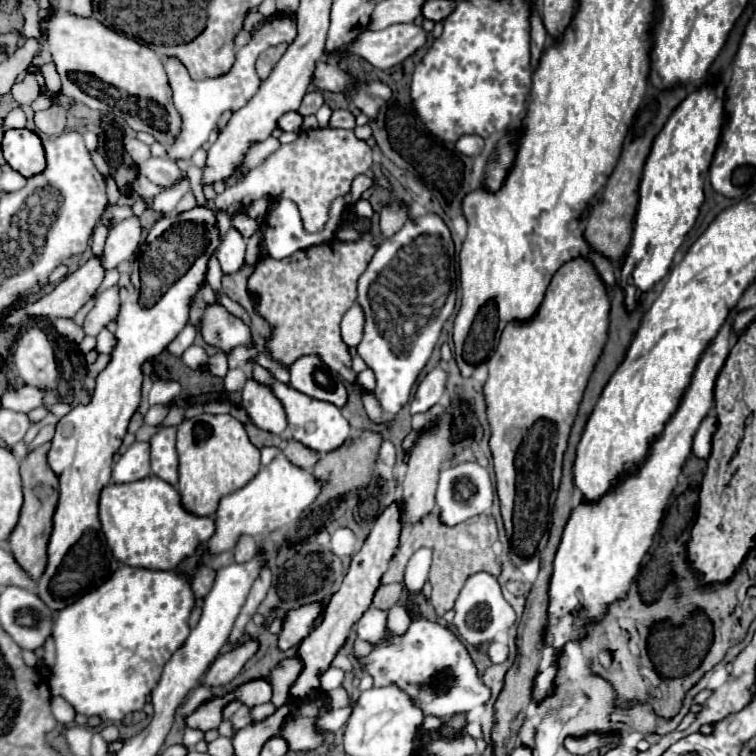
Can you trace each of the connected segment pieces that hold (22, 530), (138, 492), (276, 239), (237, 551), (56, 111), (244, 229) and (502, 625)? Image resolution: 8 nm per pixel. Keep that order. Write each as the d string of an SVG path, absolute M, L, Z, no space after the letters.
M44 443L36 451L30 453L20 463L20 473L22 473L22 489L24 489L24 505L20 511L20 519L14 527L14 531L8 537L8 549L14 555L16 563L28 573L32 581L36 581L44 567L46 567L46 545L52 529L52 513L58 501L58 479L54 471L50 471L50 465L46 461L46 453L50 451L50 443Z
M156 475L138 479L138 483L106 485L100 491L100 523L118 561L152 571L172 571L216 531L214 517L198 517L186 511L178 491Z
M344 197L334 199L332 211L330 211L330 219L328 219L328 223L326 223L326 229L324 229L322 233L318 233L318 235L308 235L308 233L304 233L304 229L302 229L300 213L298 213L296 203L294 203L294 201L288 201L288 199L276 201L274 207L266 213L266 217L264 217L264 221L262 221L264 245L266 245L268 255L274 257L274 259L286 259L286 257L290 257L290 255L294 255L296 251L306 251L306 249L310 249L310 247L320 247L322 243L328 243L328 241L334 237L334 233L336 233L340 221L342 221L342 213L346 211L346 207L348 207L348 203L346 203Z
M242 535L234 547L234 557L238 563L246 563L256 555L256 551L258 551L256 539L250 535Z
M44 85L40 87L40 93L52 97L52 105L48 109L38 111L34 115L38 131L44 133L44 135L60 135L60 133L64 133L64 129L66 129L66 117L68 117L68 111L66 111L64 105L74 105L76 101L72 97L64 95L62 91L54 93L54 91L50 91Z
M238 213L238 215L232 215L232 227L244 237L244 239L250 239L258 229L260 229L260 223L256 219L252 219L250 215L246 213Z
M484 571L468 577L468 581L464 583L464 589L460 591L460 597L456 599L454 611L456 611L454 629L460 635L460 639L470 645L484 645L484 643L492 641L496 637L496 633L506 631L516 621L514 609L504 601L496 579L492 575L486 575Z

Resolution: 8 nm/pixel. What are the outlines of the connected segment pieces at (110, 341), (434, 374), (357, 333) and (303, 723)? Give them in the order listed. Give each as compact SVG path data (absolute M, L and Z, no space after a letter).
M104 329L104 331L98 335L98 345L96 345L96 351L98 351L98 353L110 353L110 351L114 349L114 345L116 345L114 335L112 335L108 329Z
M442 369L430 371L424 381L418 385L414 401L410 405L412 413L426 413L430 407L434 407L442 395L444 395L444 385L446 385L446 373Z
M352 305L350 311L346 311L342 323L342 339L348 347L356 347L362 341L362 327L364 327L364 315L362 315L362 307Z
M314 699L308 703L298 703L288 717L288 721L282 725L280 735L288 741L292 751L308 751L316 749L322 743L322 733L314 729L314 721L320 713L324 713L328 707L328 701Z

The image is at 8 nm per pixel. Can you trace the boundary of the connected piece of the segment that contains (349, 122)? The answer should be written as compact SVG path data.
M336 109L330 119L330 127L340 127L340 129L354 129L356 119L348 109Z

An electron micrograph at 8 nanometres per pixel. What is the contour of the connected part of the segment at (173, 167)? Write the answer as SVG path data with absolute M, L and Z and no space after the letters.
M150 157L148 161L144 161L144 163L140 165L140 175L144 175L144 177L148 177L152 183L156 183L156 185L168 189L168 187L172 187L172 185L178 181L178 177L182 175L182 171L180 171L180 167L178 167L174 161L170 161L170 159Z

